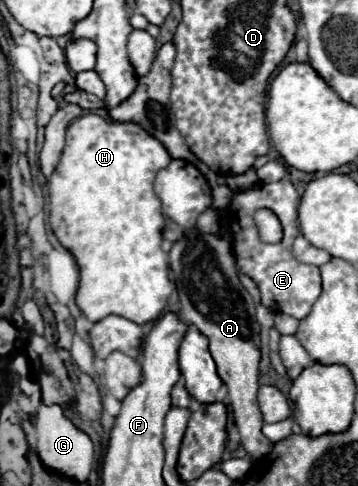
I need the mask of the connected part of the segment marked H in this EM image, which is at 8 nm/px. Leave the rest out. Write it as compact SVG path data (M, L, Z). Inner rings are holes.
M82 115L66 129L62 157L48 181L50 227L58 241L76 257L80 267L76 305L92 323L108 315L120 315L144 325L158 319L164 311L172 285L168 279L168 259L160 247L166 221L162 203L154 193L154 177L170 161L172 157L166 147L136 123L118 123L98 115Z

